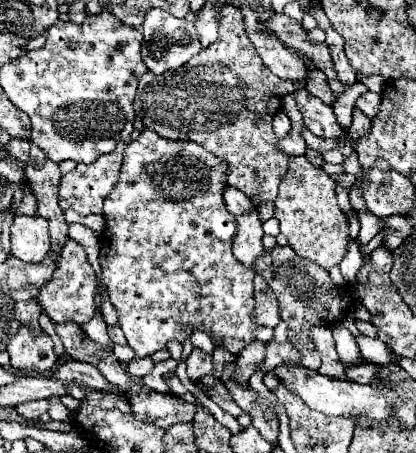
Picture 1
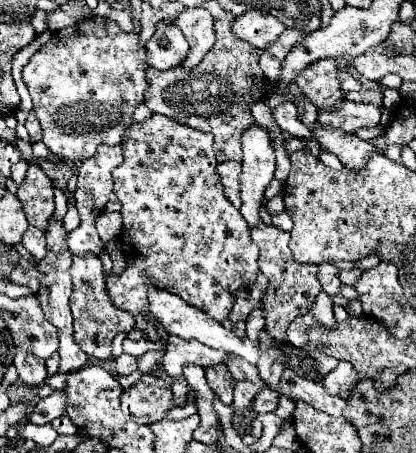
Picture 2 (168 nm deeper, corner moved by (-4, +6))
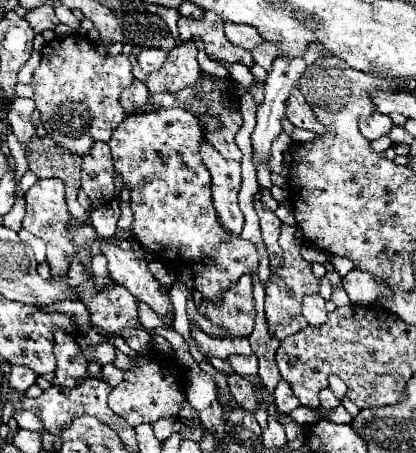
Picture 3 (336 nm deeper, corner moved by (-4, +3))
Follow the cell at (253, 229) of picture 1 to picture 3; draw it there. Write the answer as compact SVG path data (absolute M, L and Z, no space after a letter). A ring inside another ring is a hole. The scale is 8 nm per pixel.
M310 44L304 52L304 56L276 56L272 62L272 70L268 72L268 80L264 84L264 100L258 106L258 114L256 114L256 128L252 132L252 162L258 168L260 164L270 164L270 148L274 138L278 138L282 134L282 120L286 116L286 102L288 96L292 94L294 88L298 88L300 78L304 74L304 70L314 64L314 60L328 56L328 52L324 52L324 48L320 48L320 44Z

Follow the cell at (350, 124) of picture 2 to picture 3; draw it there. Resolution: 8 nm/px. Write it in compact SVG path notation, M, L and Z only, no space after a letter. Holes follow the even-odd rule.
M374 112L374 114L368 116L368 118L360 118L360 134L362 134L364 138L368 138L368 140L376 140L376 138L380 138L382 134L388 134L392 126L394 126L394 124L392 124L390 116L386 116L386 114Z

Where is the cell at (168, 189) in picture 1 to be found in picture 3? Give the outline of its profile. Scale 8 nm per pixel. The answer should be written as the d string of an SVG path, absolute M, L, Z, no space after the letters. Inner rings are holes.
M162 108L162 110L156 110L156 112L144 112L142 116L128 116L124 120L124 124L120 124L120 128L116 128L116 132L112 134L112 140L108 142L112 154L114 156L114 170L116 174L122 178L122 184L130 188L130 208L134 212L134 222L132 222L132 232L134 232L134 238L138 244L142 244L144 248L148 248L148 252L152 252L156 256L158 262L162 262L168 270L176 270L176 272L182 272L184 268L190 268L194 272L194 290L198 290L202 294L202 300L212 300L212 304L222 296L222 292L226 292L228 288L232 288L232 284L236 284L236 280L242 276L242 274L252 274L258 270L258 248L256 244L252 244L250 240L242 240L240 236L230 236L228 230L224 230L224 226L220 224L220 218L216 216L216 210L214 210L214 204L212 204L212 190L210 190L210 174L208 174L208 168L204 166L202 162L202 156L200 156L200 144L204 140L204 134L202 134L202 126L198 122L198 118L182 108Z

